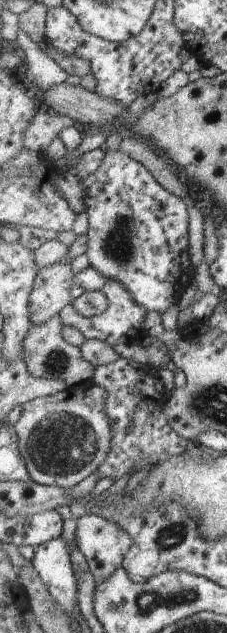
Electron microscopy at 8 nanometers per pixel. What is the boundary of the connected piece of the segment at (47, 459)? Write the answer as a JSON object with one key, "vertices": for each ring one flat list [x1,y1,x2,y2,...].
{"vertices":[[90,379,68,387,61,394,36,398,22,405,24,411,16,422,17,433,20,451,32,480,47,486,71,488,99,469,112,451,112,425,106,413,106,399,108,391]]}

